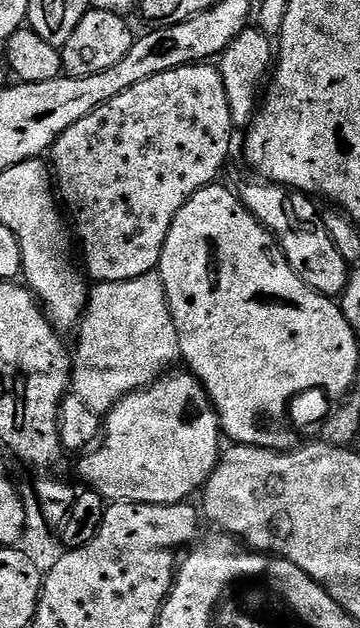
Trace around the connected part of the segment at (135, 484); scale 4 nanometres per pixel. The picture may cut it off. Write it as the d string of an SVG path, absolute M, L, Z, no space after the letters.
M188 370L177 371L170 371L148 388L122 398L104 417L103 439L80 457L82 478L105 501L122 504L184 504L192 492L200 493L209 481L223 451L221 422L204 386L193 377L193 373Z

